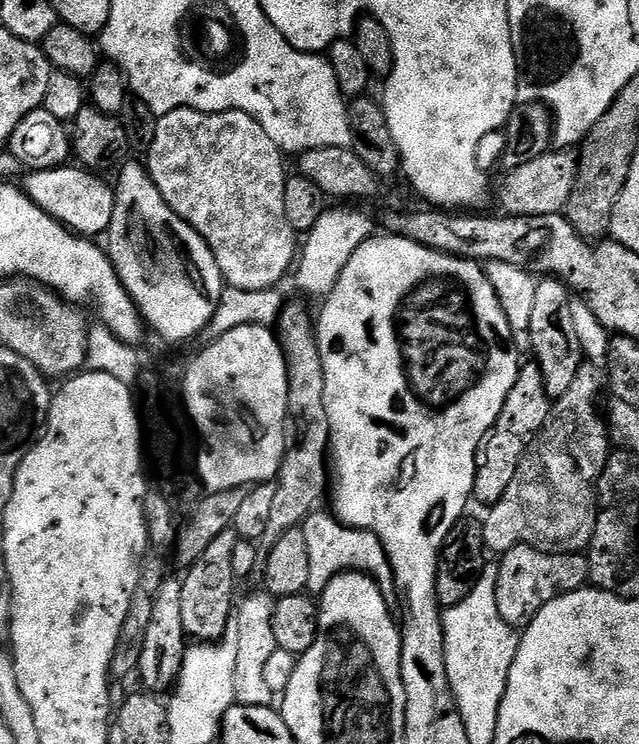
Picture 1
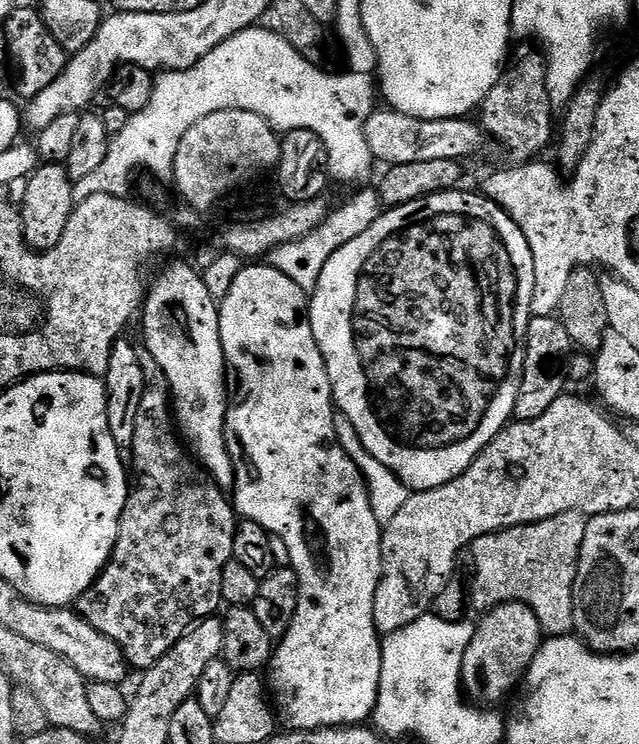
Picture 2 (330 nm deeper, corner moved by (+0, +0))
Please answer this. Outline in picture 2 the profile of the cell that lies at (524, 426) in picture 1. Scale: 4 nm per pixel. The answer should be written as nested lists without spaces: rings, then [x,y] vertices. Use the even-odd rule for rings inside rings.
[[[533,316],[526,330],[524,339],[524,369],[520,379],[518,398],[514,402],[513,417],[517,421],[542,418],[550,406],[562,395],[565,395],[564,371],[568,368],[568,351],[574,345],[566,326],[555,316]]]

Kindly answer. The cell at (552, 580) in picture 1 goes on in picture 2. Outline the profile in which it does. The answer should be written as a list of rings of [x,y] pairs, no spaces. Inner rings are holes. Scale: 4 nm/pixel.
[[[499,604],[496,608],[489,608],[479,617],[480,625],[475,625],[470,646],[466,646],[466,654],[462,658],[460,683],[466,689],[467,695],[480,706],[496,706],[496,703],[523,681],[524,674],[532,665],[532,660],[538,654],[542,643],[542,629],[538,618],[525,604]]]

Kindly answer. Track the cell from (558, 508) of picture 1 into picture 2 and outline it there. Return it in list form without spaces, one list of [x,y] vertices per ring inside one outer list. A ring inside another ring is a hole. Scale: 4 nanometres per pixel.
[[[581,512],[558,514],[554,518],[546,518],[542,522],[523,524],[517,528],[508,528],[505,532],[491,532],[478,538],[470,546],[472,564],[476,567],[476,577],[470,584],[470,604],[483,614],[489,608],[499,604],[525,604],[532,610],[541,629],[549,637],[567,636],[573,631],[572,622],[572,587],[578,570],[578,558],[582,550],[582,538],[586,538],[588,520]]]

